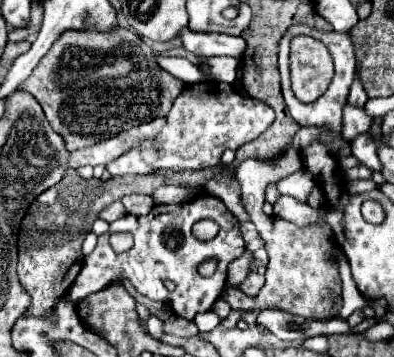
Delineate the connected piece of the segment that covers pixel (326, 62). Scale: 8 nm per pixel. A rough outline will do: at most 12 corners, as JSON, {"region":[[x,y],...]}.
{"region":[[311,36],[291,40],[289,70],[297,100],[328,89],[333,58]]}

